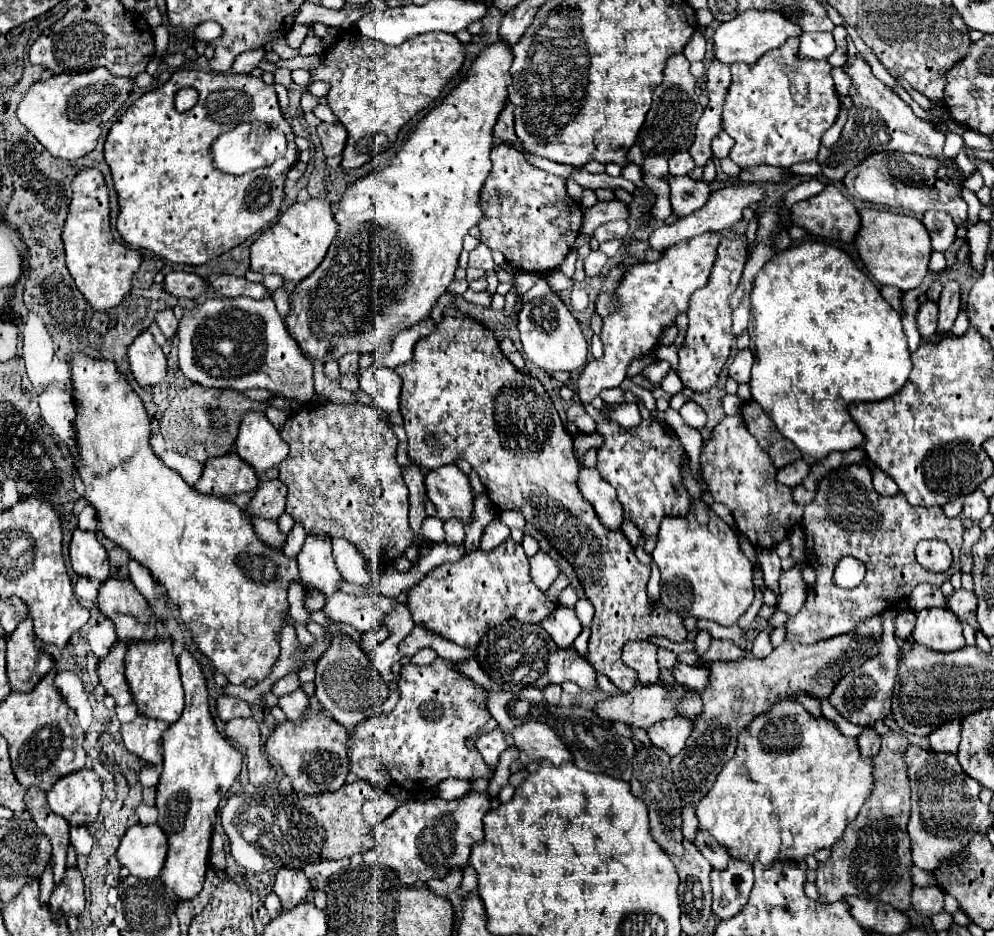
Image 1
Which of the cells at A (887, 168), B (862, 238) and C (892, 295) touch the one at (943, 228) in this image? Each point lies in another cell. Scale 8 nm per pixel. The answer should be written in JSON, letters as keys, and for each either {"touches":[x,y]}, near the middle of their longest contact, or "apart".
{"A":{"touches":[942,211]},"B":{"touches":[927,232]},"C":"apart"}

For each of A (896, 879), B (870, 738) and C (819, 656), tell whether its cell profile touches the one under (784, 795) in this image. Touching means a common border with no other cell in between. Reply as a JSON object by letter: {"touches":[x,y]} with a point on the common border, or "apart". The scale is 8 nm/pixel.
{"A":{"touches":[863,803]},"B":{"touches":[861,751]},"C":{"touches":[737,742]}}

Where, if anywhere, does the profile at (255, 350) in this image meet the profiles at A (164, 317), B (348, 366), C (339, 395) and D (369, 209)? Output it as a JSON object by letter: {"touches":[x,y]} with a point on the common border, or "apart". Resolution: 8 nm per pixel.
{"A":{"touches":[177,328]},"B":"apart","C":{"touches":[313,377]},"D":{"touches":[295,341]}}

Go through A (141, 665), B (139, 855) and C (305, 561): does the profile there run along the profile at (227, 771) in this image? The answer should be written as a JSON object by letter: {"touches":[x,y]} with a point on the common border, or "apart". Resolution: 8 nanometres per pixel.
{"A":{"touches":[182,689]},"B":{"touches":[168,846]},"C":"apart"}

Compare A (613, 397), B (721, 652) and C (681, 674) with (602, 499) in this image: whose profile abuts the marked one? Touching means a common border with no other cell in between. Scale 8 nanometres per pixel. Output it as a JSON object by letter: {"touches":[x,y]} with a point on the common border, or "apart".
{"A":"apart","B":"apart","C":"apart"}

